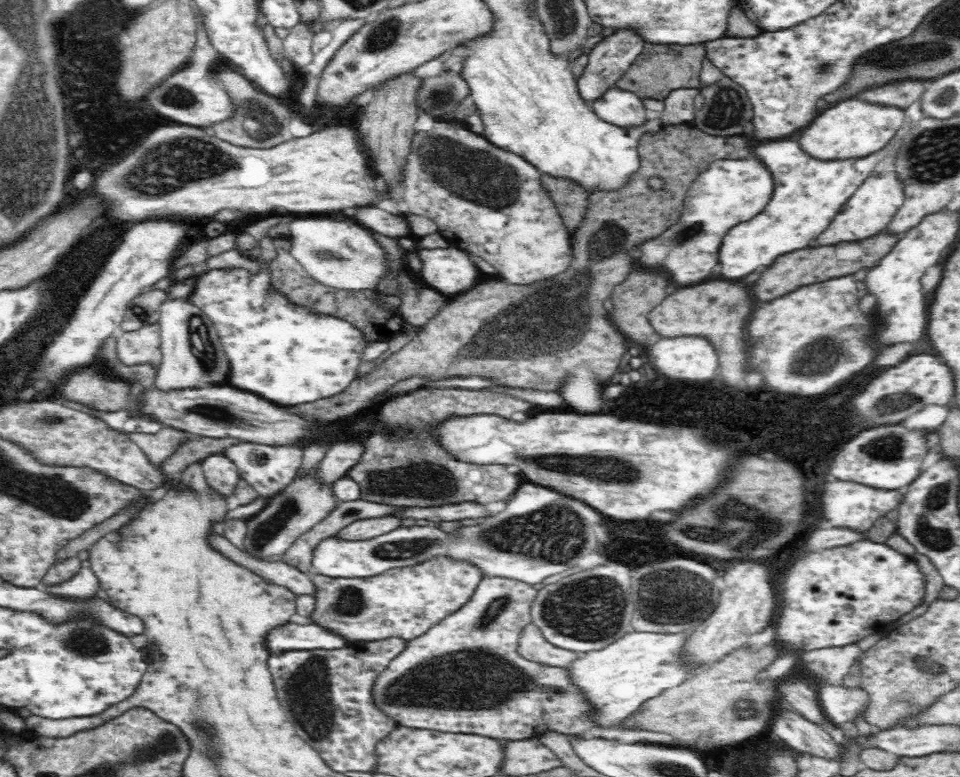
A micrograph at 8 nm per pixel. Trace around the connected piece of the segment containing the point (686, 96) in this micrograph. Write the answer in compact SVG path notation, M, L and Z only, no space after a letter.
M680 88L669 92L664 98L659 121L665 126L683 126L693 123L696 120L696 106L694 96L699 94L696 88Z

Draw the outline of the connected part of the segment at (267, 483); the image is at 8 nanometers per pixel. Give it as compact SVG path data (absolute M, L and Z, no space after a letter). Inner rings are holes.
M242 442L236 446L228 446L223 450L222 455L238 469L239 475L258 490L262 496L272 496L286 488L294 476L297 476L297 470L300 468L303 459L304 447L276 447L270 448L263 445Z

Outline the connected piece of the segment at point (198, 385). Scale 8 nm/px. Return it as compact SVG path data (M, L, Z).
M168 298L168 300L160 306L160 318L158 323L161 328L161 359L155 376L156 390L162 391L162 393L190 391L207 388L209 385L228 382L228 376L230 376L230 362L228 362L228 356L226 356L224 348L220 346L221 340L216 327L201 310L192 306L187 302L187 299L169 300Z

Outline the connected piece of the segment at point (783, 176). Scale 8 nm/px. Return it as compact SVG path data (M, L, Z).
M792 136L784 140L768 140L753 152L755 160L772 176L773 191L766 206L750 220L731 228L718 247L718 269L715 278L738 282L740 278L758 272L756 268L770 266L778 256L808 248L818 234L854 196L858 187L880 172L892 172L900 140L889 142L880 152L856 160L821 162L806 156Z

